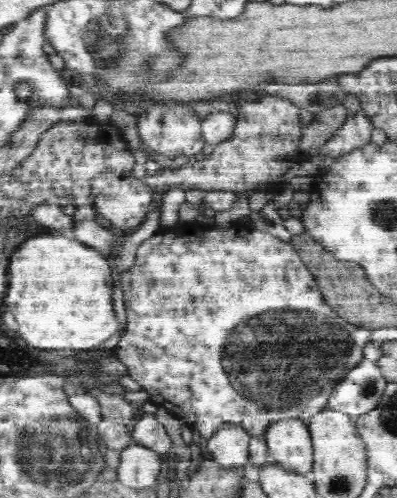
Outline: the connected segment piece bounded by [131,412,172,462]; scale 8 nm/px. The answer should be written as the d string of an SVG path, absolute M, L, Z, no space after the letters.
M142 414L138 421L131 425L132 442L148 447L162 456L162 462L171 452L172 441L166 427L160 423L155 414Z

